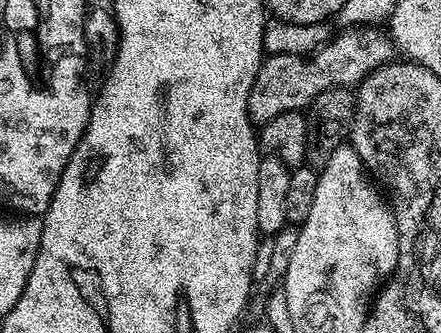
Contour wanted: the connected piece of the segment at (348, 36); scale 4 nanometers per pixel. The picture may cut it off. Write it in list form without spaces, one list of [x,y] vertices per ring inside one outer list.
[[[342,28],[338,37],[330,36],[311,55],[304,57],[278,53],[266,56],[259,67],[259,75],[255,75],[255,83],[247,99],[249,120],[258,126],[266,125],[271,119],[275,119],[275,115],[283,115],[287,111],[308,110],[309,104],[319,95],[323,95],[323,91],[360,85],[368,73],[381,65],[389,64],[395,57],[395,46],[390,41],[388,32],[381,30],[380,33],[378,29]]]

